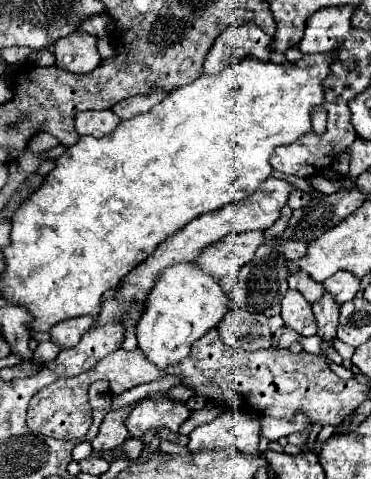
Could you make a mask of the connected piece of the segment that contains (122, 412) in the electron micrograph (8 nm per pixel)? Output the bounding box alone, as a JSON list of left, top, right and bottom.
[90,404,134,452]

